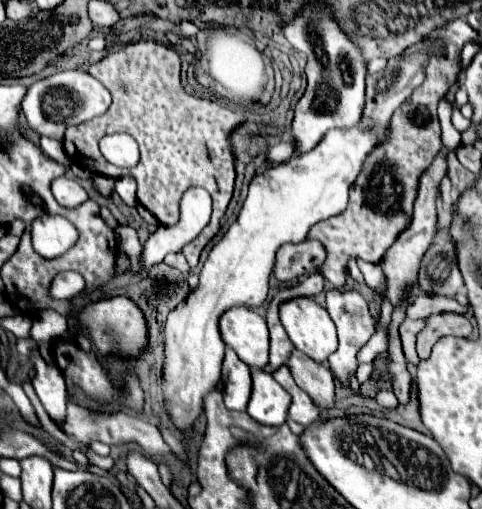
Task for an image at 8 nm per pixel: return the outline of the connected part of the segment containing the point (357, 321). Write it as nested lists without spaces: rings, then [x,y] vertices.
[[[330,290],[326,292],[326,304],[330,310],[330,318],[334,320],[338,328],[338,350],[330,354],[328,366],[330,370],[342,380],[344,386],[348,386],[348,376],[356,372],[356,354],[358,350],[370,340],[370,336],[376,332],[372,316],[368,314],[366,300],[356,290]]]

